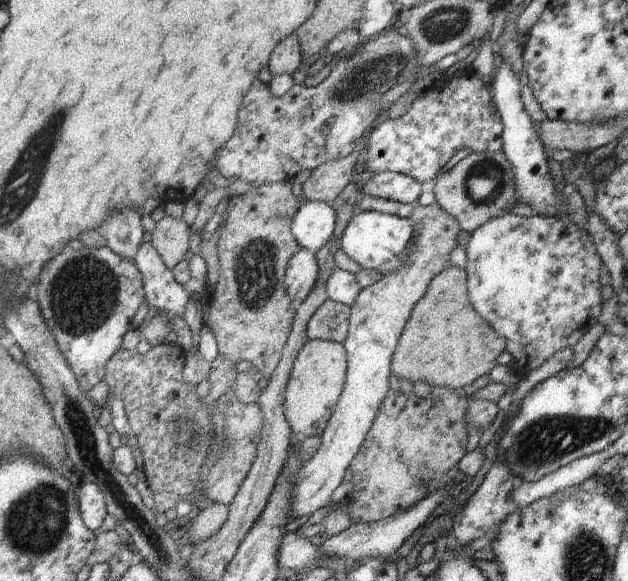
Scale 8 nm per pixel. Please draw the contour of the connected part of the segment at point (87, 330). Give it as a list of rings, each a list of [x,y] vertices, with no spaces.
[[[69,246],[50,260],[43,269],[35,289],[39,310],[50,333],[54,336],[62,357],[74,372],[80,389],[88,393],[106,375],[107,361],[120,349],[122,338],[132,329],[130,321],[145,301],[143,277],[136,264],[125,260],[107,246],[74,250]]]

